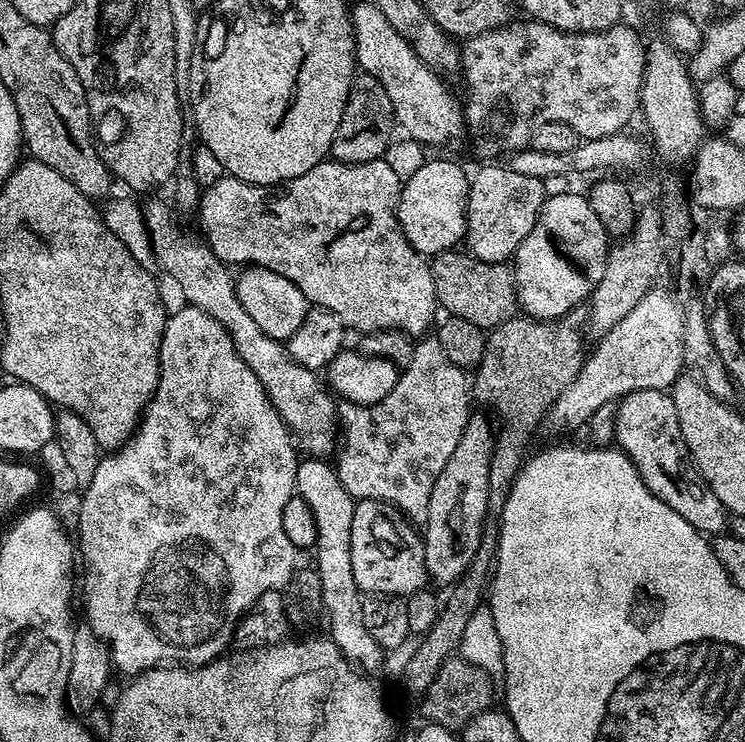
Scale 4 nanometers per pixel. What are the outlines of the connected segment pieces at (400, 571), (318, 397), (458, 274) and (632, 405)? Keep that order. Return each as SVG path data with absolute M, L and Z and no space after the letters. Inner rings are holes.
M356 500L354 526L350 526L350 566L354 570L354 582L361 593L378 596L406 598L411 592L425 587L424 542L419 531L415 532L403 512L385 500Z
M160 200L144 204L142 208L157 265L168 271L169 278L180 287L181 294L188 299L185 301L191 307L202 309L224 327L234 342L234 350L238 350L238 358L242 358L242 362L254 370L258 382L262 382L270 402L284 419L299 451L312 458L331 457L338 448L337 401L330 395L321 377L320 380L316 377L319 375L313 369L299 364L281 341L268 337L258 328L236 297L234 276L228 273L231 272L229 265L223 264L207 243L199 239L191 240L186 233L180 232L172 214L173 209L169 208Z
M467 250L441 252L439 256L431 257L430 263L436 303L447 315L466 318L466 322L474 322L474 326L491 330L517 311L516 285L512 283L507 263L482 262Z
M638 390L623 397L616 405L614 444L634 462L644 485L662 498L670 510L678 510L690 526L709 538L721 535L729 527L729 513L714 493L708 491L700 471L688 455L682 426L678 426L678 410L667 391Z

